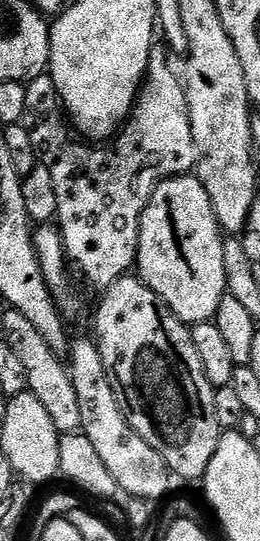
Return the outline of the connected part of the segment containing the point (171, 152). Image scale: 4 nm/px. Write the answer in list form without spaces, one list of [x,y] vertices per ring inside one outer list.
[[[154,46],[151,50],[149,71],[145,74],[140,92],[137,93],[137,103],[123,125],[125,140],[114,139],[108,146],[94,146],[74,135],[67,123],[67,113],[55,90],[52,76],[43,75],[25,85],[27,102],[20,124],[27,130],[27,134],[31,134],[31,146],[37,155],[38,165],[49,171],[51,182],[55,182],[55,224],[60,231],[68,263],[76,271],[78,268],[82,278],[91,287],[97,288],[96,290],[111,287],[117,279],[134,267],[137,259],[137,231],[141,228],[141,215],[151,194],[159,187],[161,181],[169,180],[173,176],[186,175],[194,167],[197,158],[191,134],[191,114],[185,93],[186,85],[182,77],[180,80],[169,69],[165,54],[167,55],[166,49],[161,46]]]

